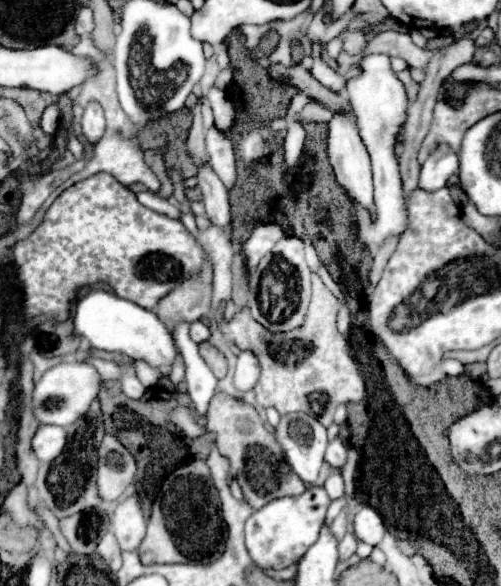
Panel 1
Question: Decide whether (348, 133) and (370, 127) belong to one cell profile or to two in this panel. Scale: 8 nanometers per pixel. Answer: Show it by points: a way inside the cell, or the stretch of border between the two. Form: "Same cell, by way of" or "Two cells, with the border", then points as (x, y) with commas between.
Two cells, with the border (349, 110), (353, 111), (357, 117), (361, 138), (367, 147), (372, 162), (374, 209)

